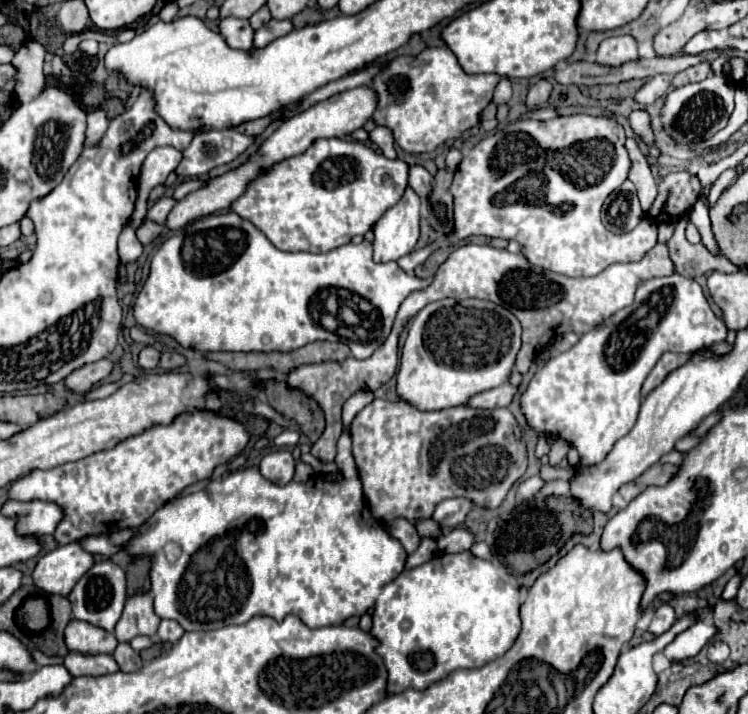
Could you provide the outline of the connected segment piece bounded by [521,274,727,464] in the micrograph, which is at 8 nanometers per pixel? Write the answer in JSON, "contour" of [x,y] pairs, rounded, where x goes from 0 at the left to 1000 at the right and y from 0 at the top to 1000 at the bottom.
{"contour":[[[908,384],[862,392],[852,401],[844,429],[828,434],[825,440],[795,457],[790,465],[779,468],[763,490],[739,499],[723,518],[718,518],[697,555],[705,594],[718,605],[731,605],[739,613],[747,611],[761,622],[769,622],[777,639],[777,650],[798,650],[814,636],[820,622],[846,599],[857,569],[857,538],[862,535],[865,524],[873,518],[884,496],[921,496],[969,476],[972,459],[967,448],[953,440],[937,401],[929,392],[913,389]]]}

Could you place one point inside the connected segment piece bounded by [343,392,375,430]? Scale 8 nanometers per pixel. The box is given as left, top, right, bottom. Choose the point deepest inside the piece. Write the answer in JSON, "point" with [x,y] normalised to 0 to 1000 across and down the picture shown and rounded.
{"point":[475,564]}

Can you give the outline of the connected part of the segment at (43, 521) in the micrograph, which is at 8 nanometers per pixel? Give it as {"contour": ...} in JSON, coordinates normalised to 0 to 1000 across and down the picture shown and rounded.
{"contour":[[[12,700],[4,711],[1,720],[7,723],[20,723],[23,725],[23,745],[25,748],[71,748],[76,734],[84,725],[82,709],[74,703],[20,703]]]}

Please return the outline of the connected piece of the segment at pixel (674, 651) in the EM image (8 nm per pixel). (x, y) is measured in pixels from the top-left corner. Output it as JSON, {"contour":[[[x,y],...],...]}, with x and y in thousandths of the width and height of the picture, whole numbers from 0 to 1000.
{"contour":[[[929,871],[916,885],[905,888],[902,896],[886,908],[886,916],[894,927],[913,927],[932,919],[959,888],[961,882],[953,871]]]}

